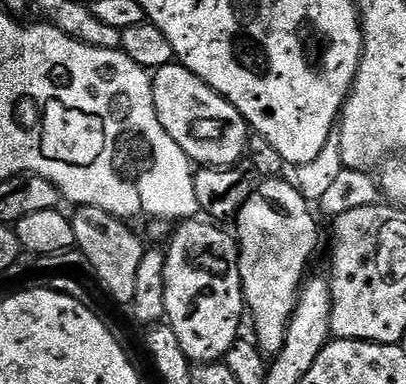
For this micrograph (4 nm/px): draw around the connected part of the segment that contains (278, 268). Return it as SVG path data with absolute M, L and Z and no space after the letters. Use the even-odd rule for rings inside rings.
M281 177L264 180L262 187L242 203L237 215L241 251L239 247L235 262L241 274L245 306L248 314L253 314L255 342L269 357L276 357L283 349L287 324L306 278L305 266L317 247L318 216L314 208L292 182L283 180Z

